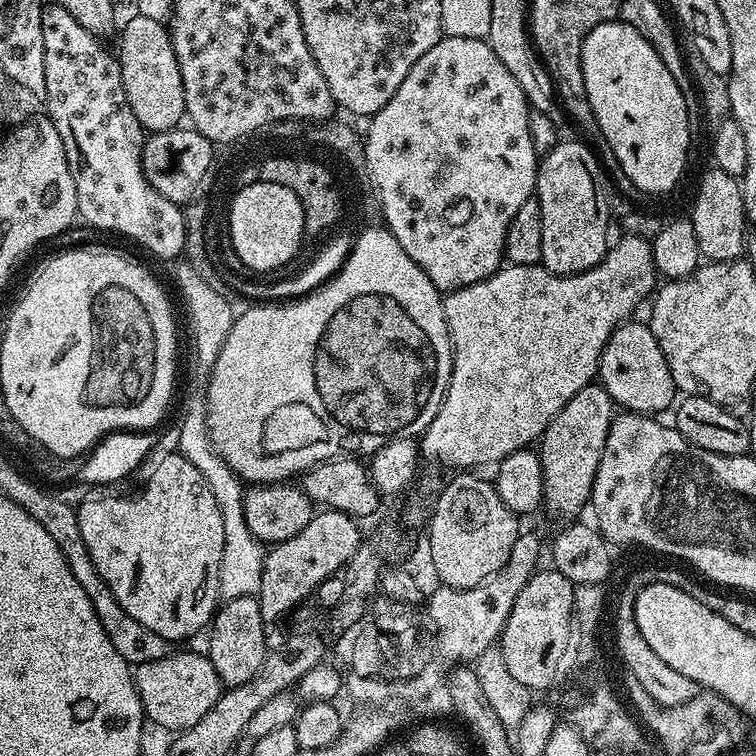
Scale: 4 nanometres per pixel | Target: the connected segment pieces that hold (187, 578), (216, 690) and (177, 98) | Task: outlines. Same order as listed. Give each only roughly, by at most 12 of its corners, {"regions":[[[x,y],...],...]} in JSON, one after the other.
{"regions":[[[179,454],[76,508],[122,610],[176,642],[218,607],[222,514]],[[203,651],[135,665],[145,717],[179,734],[222,691]],[[133,14],[119,36],[126,102],[148,134],[186,113],[171,31]]]}

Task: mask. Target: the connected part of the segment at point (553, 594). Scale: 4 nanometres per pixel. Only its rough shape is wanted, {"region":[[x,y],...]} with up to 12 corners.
{"region":[[537,570],[498,647],[532,694],[551,689],[570,647],[574,586]]}

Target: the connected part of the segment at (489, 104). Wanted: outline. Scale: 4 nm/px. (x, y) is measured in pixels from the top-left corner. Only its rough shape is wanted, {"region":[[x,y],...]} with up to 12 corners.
{"region":[[444,36],[363,137],[379,211],[441,294],[536,191],[528,99]]}

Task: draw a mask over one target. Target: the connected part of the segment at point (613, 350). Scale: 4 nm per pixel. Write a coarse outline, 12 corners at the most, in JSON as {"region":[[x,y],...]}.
{"region":[[647,323],[610,334],[598,383],[613,405],[669,411],[678,396]]}

